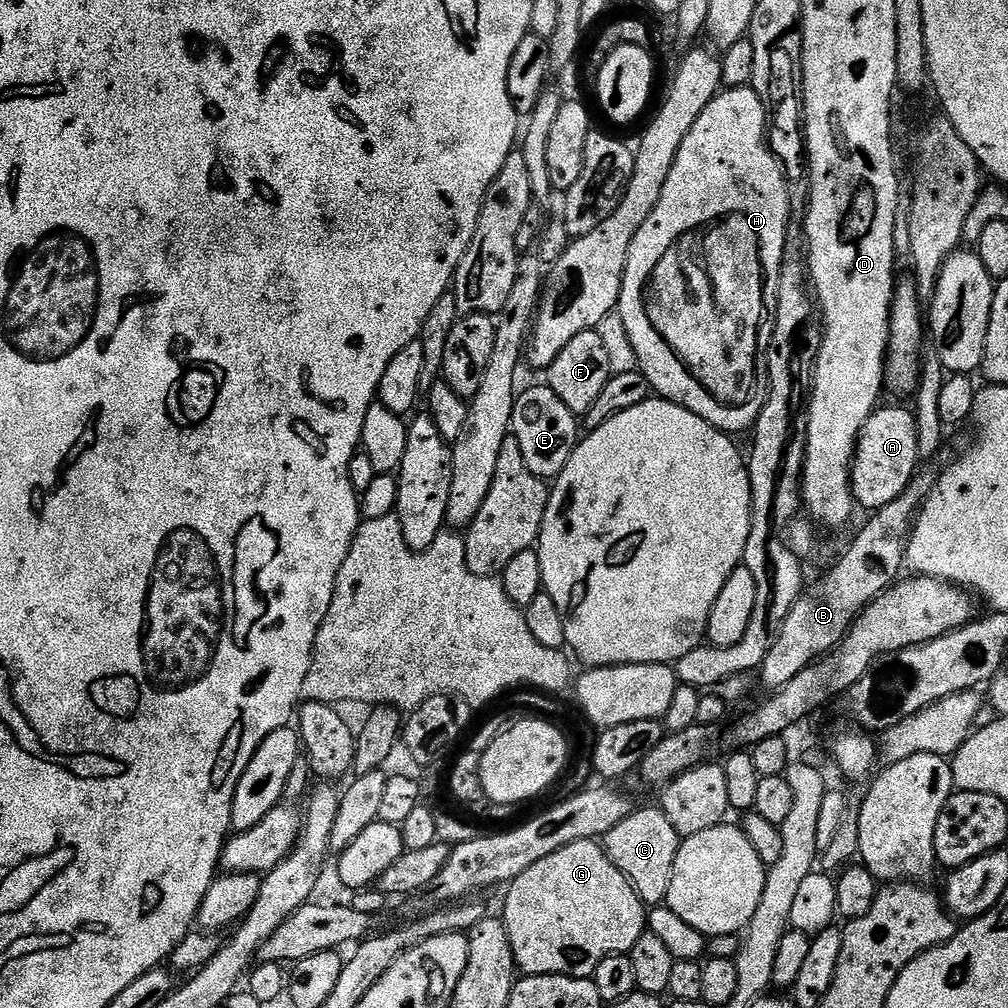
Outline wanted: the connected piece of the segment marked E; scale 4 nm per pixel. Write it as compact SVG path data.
M547 386L528 388L525 392L523 389L517 395L510 432L516 437L518 446L522 446L522 458L526 458L530 474L545 482L555 481L562 474L582 436L577 413L569 410L566 402L562 402L562 398L558 398L558 394L554 394L554 390Z

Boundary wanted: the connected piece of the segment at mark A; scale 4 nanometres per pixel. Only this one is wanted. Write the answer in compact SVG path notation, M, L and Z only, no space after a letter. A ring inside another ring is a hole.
M877 407L866 418L856 439L856 454L852 458L852 498L857 505L875 510L894 502L911 482L921 463L918 448L918 426L913 409Z

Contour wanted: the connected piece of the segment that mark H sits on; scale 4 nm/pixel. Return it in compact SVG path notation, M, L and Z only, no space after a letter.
M751 86L721 91L720 95L712 99L710 106L706 106L706 110L698 114L698 122L694 122L690 134L686 134L686 142L682 142L678 150L676 161L670 170L670 178L666 178L666 186L662 186L662 198L658 206L650 214L650 218L642 222L642 230L634 234L618 305L622 322L626 322L626 334L630 334L630 342L634 346L638 371L648 379L649 389L659 399L682 406L698 414L698 418L710 422L710 426L729 434L747 433L760 417L760 411L768 397L768 347L772 329L766 326L766 320L764 324L764 264L760 261L760 256L780 258L785 255L784 239L788 236L788 208L790 209L788 181L784 179L784 169L776 159L766 135L769 123L769 113L764 111L763 102Z

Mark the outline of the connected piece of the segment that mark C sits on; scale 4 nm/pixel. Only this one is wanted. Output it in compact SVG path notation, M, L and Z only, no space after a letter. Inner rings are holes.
M660 806L637 807L602 838L602 847L610 862L614 862L614 866L622 870L645 906L660 906L667 901L674 862L678 858L681 843L682 838L676 833L674 826L670 826L670 818L666 818L664 809Z

